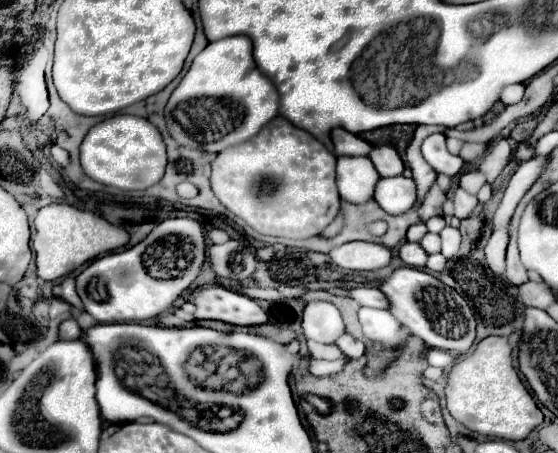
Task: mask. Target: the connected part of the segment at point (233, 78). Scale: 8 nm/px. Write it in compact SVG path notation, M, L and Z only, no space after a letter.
M230 36L216 42L210 42L192 62L190 70L182 78L182 82L172 92L168 104L166 104L166 126L172 122L172 110L182 102L190 98L230 98L232 100L232 116L230 126L232 132L224 136L224 148L238 146L240 142L248 142L248 138L254 138L272 118L278 116L278 94L276 86L272 86L272 80L260 74L260 70L254 64L252 58L252 40L248 36Z

